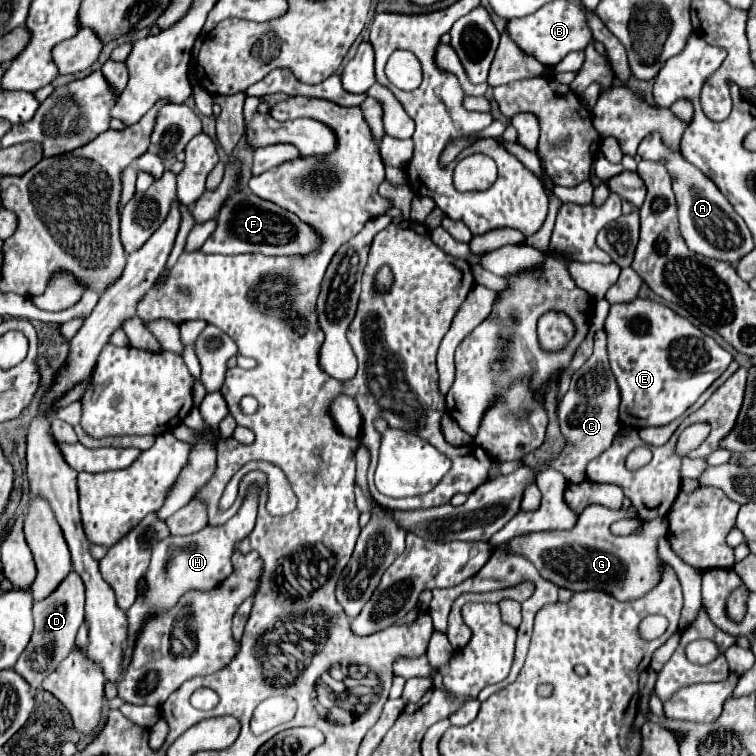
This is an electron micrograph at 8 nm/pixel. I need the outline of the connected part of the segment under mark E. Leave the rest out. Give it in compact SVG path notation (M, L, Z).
M651 299L611 305L605 333L609 363L621 389L619 421L631 429L661 427L681 417L733 361L713 337Z

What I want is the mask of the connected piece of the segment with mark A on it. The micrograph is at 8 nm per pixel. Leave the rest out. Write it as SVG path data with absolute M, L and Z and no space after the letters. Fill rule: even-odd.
M691 167L691 171L669 171L669 175L673 175L679 229L691 251L717 261L739 263L755 249L755 241L745 227L745 221L733 211L731 203L705 173L701 173L697 167Z

